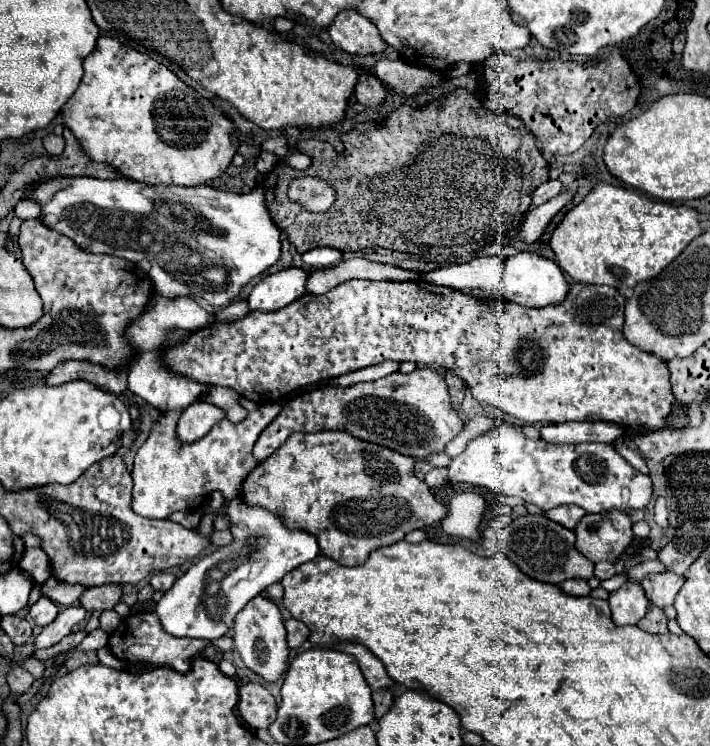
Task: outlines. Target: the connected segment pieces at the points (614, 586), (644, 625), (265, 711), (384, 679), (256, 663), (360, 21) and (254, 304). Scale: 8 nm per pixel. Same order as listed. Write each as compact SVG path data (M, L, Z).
M625 573L617 574L610 579L601 581L600 585L609 592L617 590L627 581Z
M650 606L646 616L638 622L638 628L648 632L648 634L664 634L664 632L668 632L664 612L660 608L656 608L656 606Z
M260 684L240 686L238 712L252 728L268 728L276 720L276 702L270 692Z
M334 644L332 648L342 650L346 654L352 654L358 660L358 666L360 666L368 686L372 688L372 692L384 690L384 688L386 690L394 688L392 678L388 678L386 670L384 670L384 664L366 646L360 646L360 644Z
M256 596L236 616L236 622L234 622L234 646L236 646L242 662L252 672L262 676L266 682L276 682L278 678L284 676L284 672L288 668L288 652L290 652L290 648L286 644L286 628L284 628L280 610L272 600L268 600L264 596Z
M342 10L328 28L328 34L332 42L348 54L368 56L382 54L386 50L386 42L382 40L376 26L356 10Z
M290 268L260 280L252 288L248 304L250 310L270 312L298 300L304 292L306 292L306 272L300 268Z

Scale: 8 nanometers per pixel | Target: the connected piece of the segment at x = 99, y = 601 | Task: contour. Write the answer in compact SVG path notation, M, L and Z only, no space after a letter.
M108 584L108 586L92 586L92 588L86 588L82 592L82 596L78 598L78 602L86 610L94 612L94 610L112 610L114 604L120 598L122 598L122 588Z

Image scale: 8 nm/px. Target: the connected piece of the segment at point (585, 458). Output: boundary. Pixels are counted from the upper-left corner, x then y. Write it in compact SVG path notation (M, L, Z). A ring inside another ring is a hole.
M500 422L494 430L476 436L448 466L452 482L486 486L497 494L518 496L542 510L576 504L588 514L602 510L644 510L652 498L650 476L632 468L612 444L548 444L528 440L522 428Z

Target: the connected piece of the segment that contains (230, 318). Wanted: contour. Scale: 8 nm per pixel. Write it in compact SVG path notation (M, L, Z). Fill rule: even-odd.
M238 300L238 302L228 304L224 310L220 310L220 312L216 314L216 320L218 320L218 322L234 322L234 320L244 318L248 312L250 312L250 310L248 310L248 304L246 304L244 300Z

